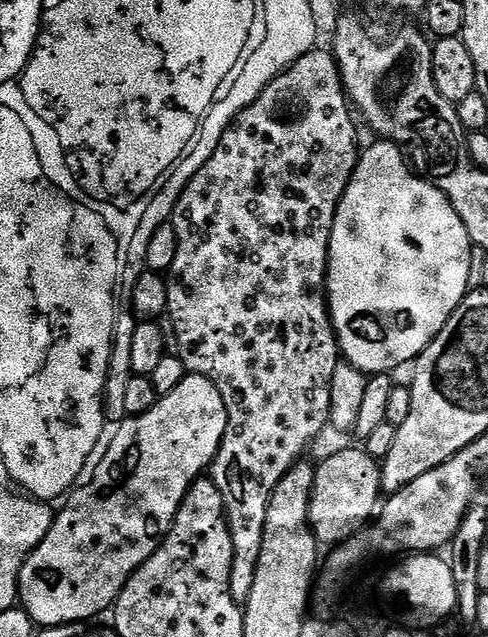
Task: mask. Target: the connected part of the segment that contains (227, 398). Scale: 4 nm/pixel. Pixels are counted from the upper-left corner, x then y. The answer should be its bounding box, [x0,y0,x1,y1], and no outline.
[166,47,360,606]

